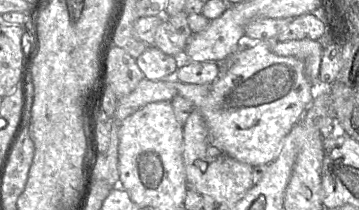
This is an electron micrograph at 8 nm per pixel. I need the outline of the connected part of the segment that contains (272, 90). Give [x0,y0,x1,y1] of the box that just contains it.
[160,41,315,167]

